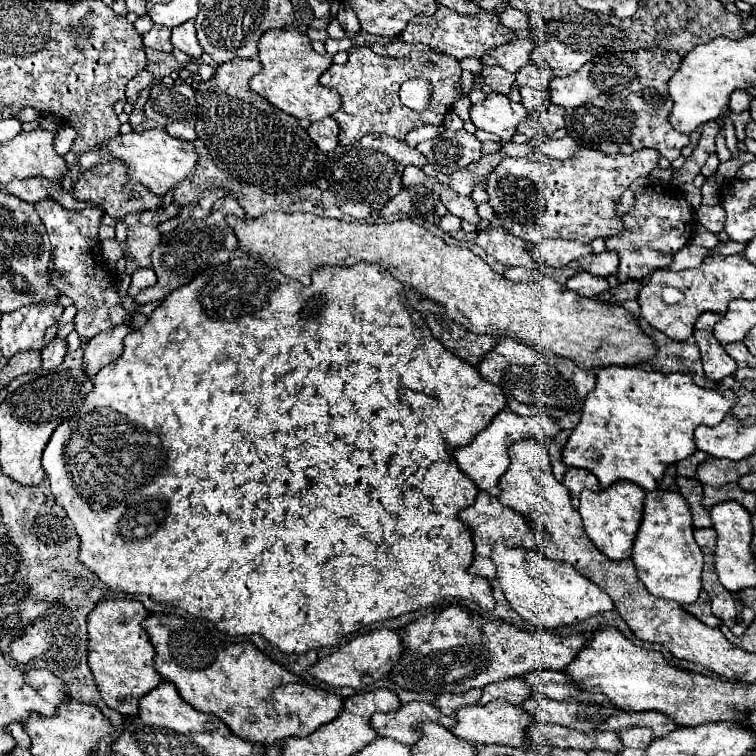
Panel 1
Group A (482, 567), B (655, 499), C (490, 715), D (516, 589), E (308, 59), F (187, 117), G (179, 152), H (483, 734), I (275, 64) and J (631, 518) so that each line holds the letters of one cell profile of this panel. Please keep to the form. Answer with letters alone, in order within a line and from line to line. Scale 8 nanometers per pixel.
A
B
C H
D
E I
F
G
J

